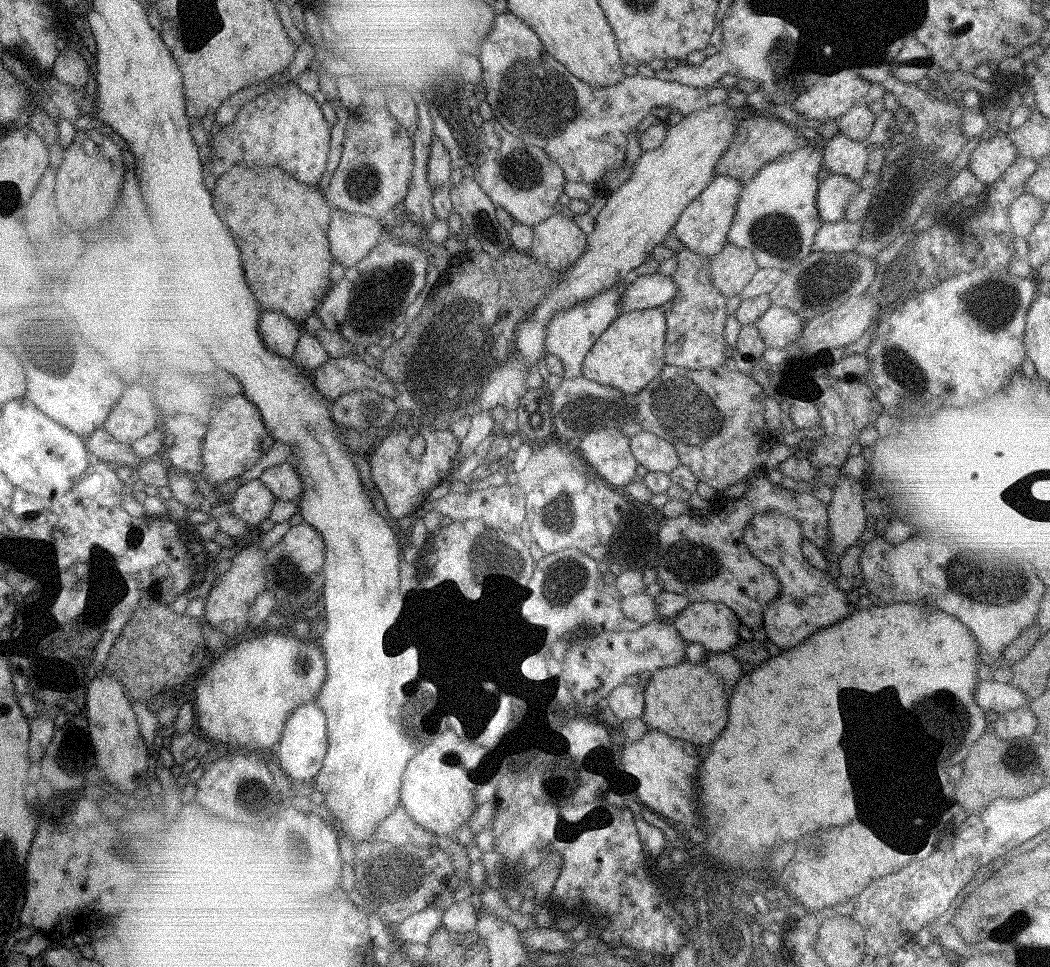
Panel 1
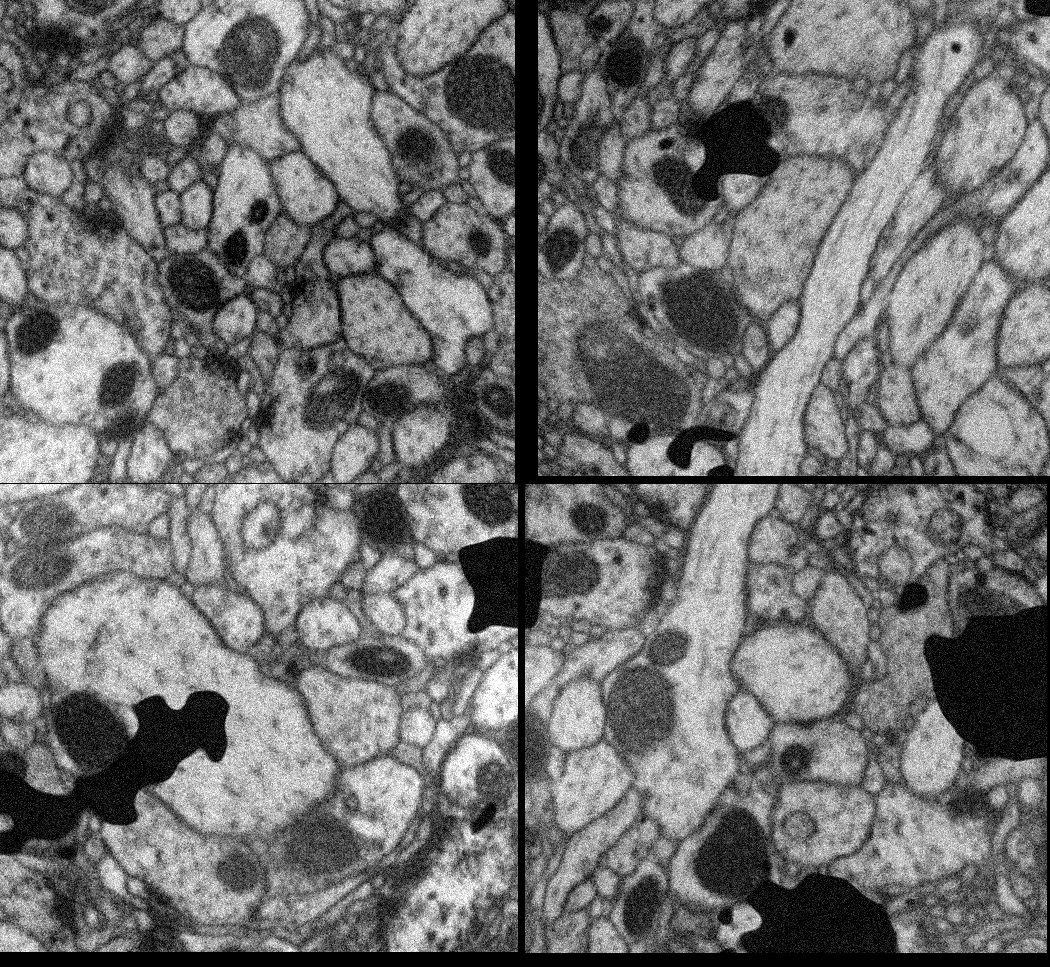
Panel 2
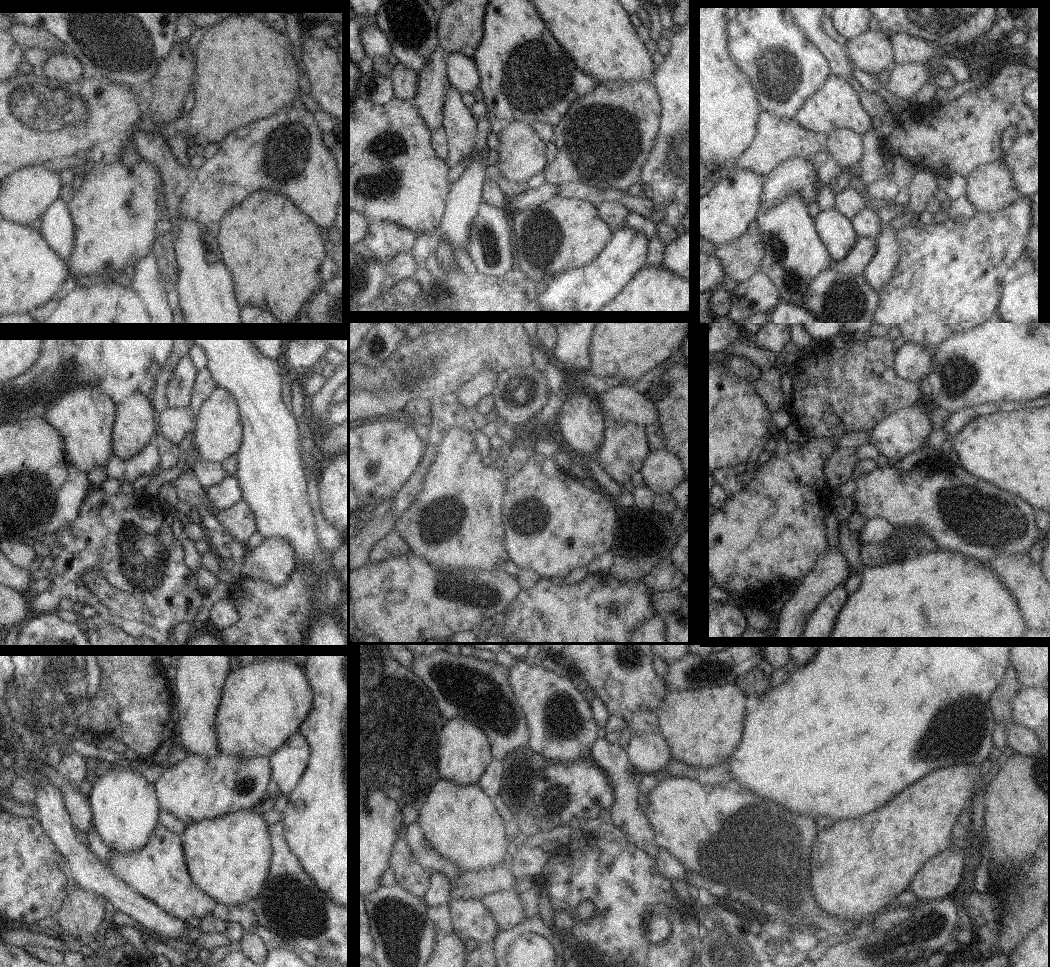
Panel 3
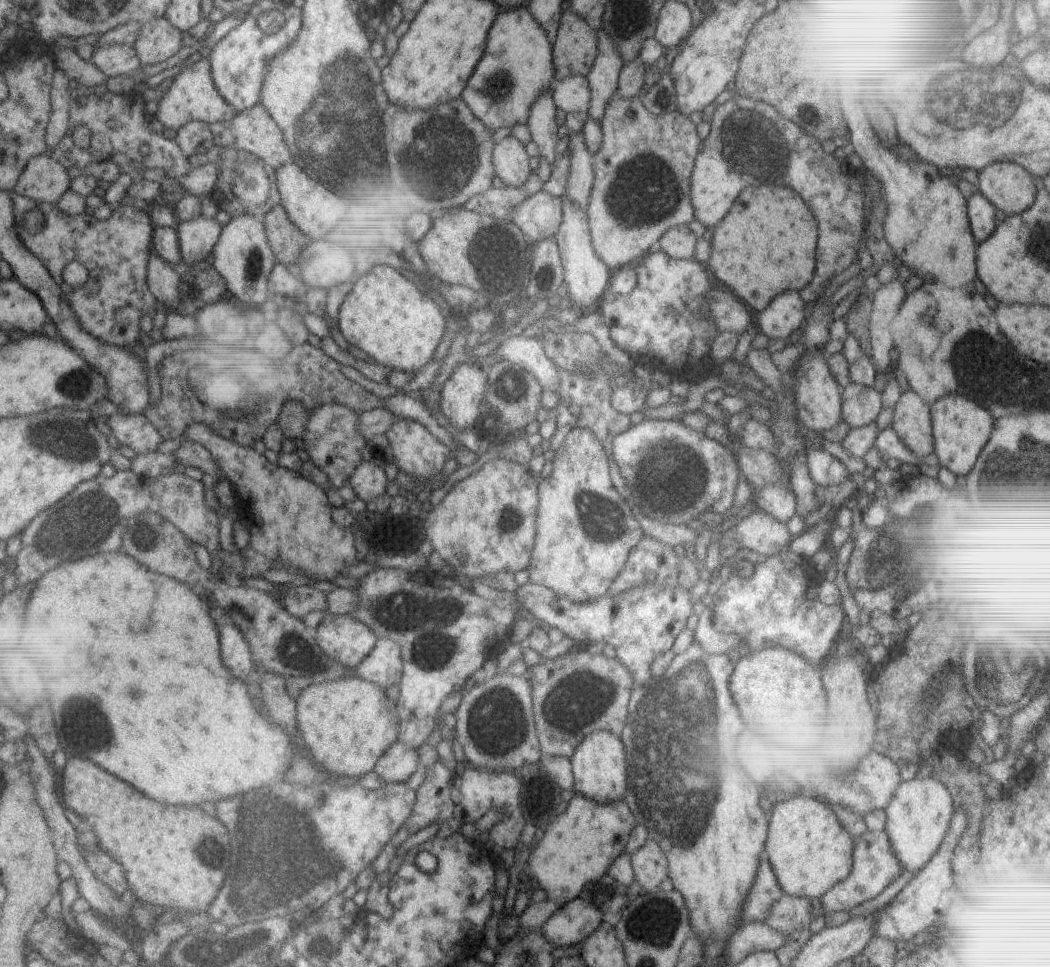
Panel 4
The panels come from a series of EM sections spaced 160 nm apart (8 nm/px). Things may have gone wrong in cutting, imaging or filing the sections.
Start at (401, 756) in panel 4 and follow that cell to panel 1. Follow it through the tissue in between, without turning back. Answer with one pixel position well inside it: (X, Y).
(626, 700)

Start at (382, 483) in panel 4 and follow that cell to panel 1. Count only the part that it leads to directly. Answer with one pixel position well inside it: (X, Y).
(656, 456)

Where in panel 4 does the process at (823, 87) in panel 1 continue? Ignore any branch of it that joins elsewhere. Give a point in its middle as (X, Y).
(194, 97)

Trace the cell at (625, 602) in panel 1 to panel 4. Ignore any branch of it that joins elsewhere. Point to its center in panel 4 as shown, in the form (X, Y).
(385, 668)

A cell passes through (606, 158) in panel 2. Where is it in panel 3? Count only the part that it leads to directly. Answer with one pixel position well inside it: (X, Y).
(433, 84)

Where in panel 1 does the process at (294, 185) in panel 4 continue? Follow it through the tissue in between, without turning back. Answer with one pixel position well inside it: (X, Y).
(702, 223)

